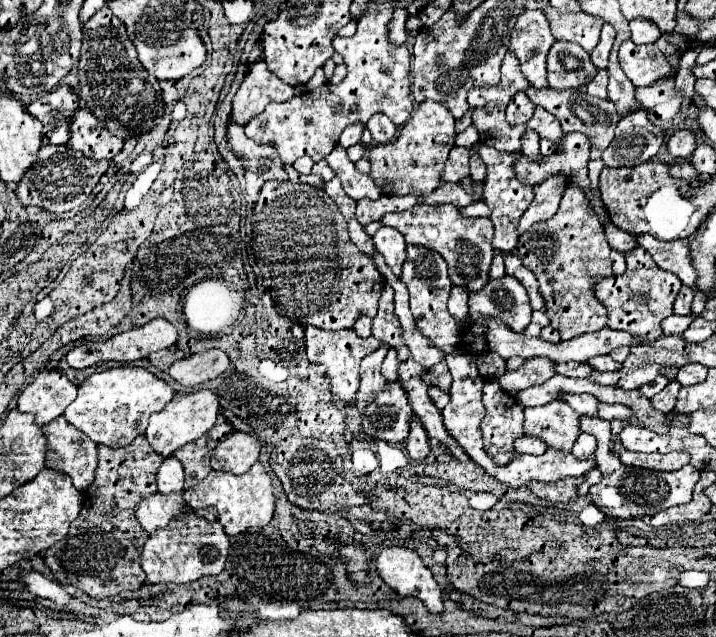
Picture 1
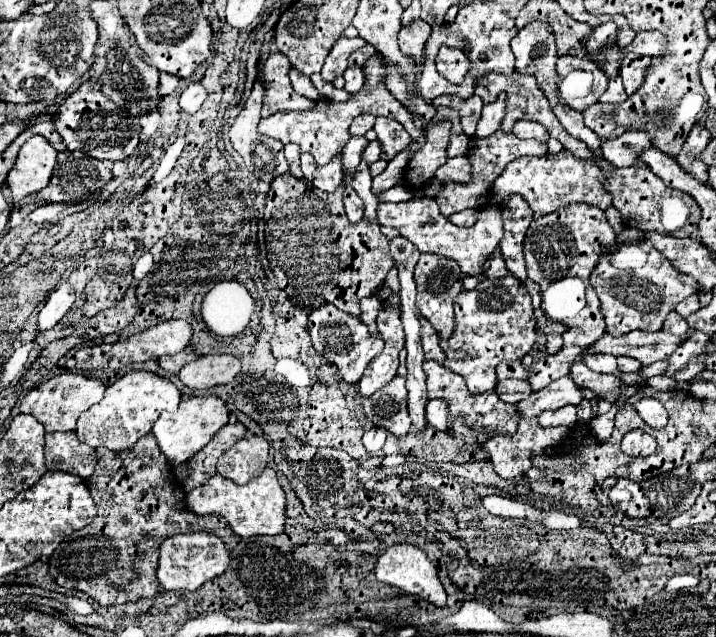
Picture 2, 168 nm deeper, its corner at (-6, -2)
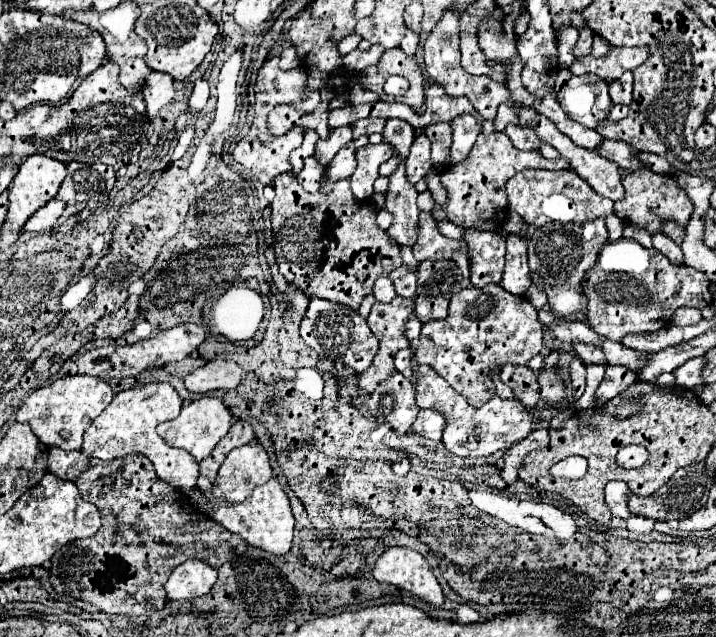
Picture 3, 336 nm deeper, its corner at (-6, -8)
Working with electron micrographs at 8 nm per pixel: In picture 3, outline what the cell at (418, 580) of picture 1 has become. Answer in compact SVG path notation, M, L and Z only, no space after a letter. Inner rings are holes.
M388 548L376 560L372 574L378 582L394 584L434 606L444 604L444 594L436 576L424 556L412 548Z

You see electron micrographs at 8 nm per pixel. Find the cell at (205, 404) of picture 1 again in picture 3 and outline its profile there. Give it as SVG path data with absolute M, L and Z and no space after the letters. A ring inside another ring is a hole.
M206 396L206 398L194 400L190 404L184 404L180 416L176 416L174 420L158 424L158 434L166 444L190 452L200 462L206 456L210 456L214 446L228 434L230 426L232 426L232 416L230 416L228 408L222 404L222 400L214 398L214 396Z

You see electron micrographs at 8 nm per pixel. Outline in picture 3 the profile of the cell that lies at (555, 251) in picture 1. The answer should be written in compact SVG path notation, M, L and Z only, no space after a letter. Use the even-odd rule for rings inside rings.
M604 218L586 224L546 224L542 228L536 228L534 234L528 238L528 262L532 284L538 290L546 292L554 316L562 320L588 322L582 280L586 272L596 264L598 252L606 242L608 230Z

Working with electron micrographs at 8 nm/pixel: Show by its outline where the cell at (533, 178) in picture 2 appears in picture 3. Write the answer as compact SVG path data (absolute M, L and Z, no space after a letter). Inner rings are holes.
M522 170L516 176L512 176L506 182L506 194L508 194L508 212L520 214L524 222L534 226L544 226L548 222L578 222L584 224L588 220L606 218L614 210L614 202L606 200L604 196L598 196L586 180L582 180L572 170Z

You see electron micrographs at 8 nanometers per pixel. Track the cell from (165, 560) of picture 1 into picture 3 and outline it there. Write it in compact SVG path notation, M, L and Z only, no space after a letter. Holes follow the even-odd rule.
M190 558L172 570L164 588L166 588L166 594L170 600L196 598L196 596L208 594L210 588L214 586L216 578L218 578L216 568L212 568L204 560Z

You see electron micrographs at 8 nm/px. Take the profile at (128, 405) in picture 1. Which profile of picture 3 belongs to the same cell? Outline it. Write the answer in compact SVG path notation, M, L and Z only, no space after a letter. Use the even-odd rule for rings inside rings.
M150 382L150 384L134 386L130 390L122 390L112 398L108 408L84 432L82 452L90 458L100 458L100 460L114 460L130 452L142 452L156 466L158 478L172 484L180 492L190 492L192 488L196 488L198 462L188 452L170 448L156 434L156 426L164 420L176 418L180 414L180 408L182 408L182 400L170 382Z

